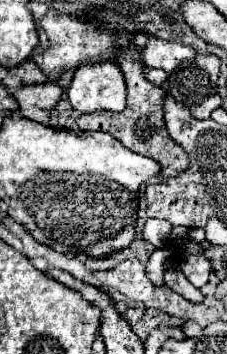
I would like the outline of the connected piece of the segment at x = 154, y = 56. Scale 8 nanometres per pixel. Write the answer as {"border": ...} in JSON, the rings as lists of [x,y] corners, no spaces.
{"border":[[[149,37],[143,49],[143,63],[147,67],[155,67],[171,73],[175,67],[179,67],[183,61],[191,61],[195,55],[197,53],[187,45],[163,41],[159,37]]]}

